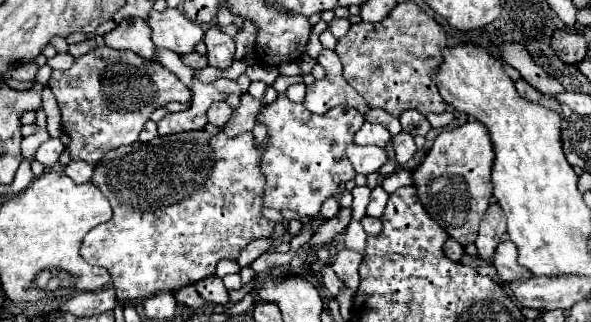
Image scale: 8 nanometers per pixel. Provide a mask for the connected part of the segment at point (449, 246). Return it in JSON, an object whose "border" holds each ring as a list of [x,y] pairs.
{"border":[[[449,238],[449,240],[445,242],[445,254],[447,254],[447,258],[451,258],[453,262],[459,262],[461,256],[465,254],[465,248],[463,248],[459,242],[455,242],[453,238]]]}

